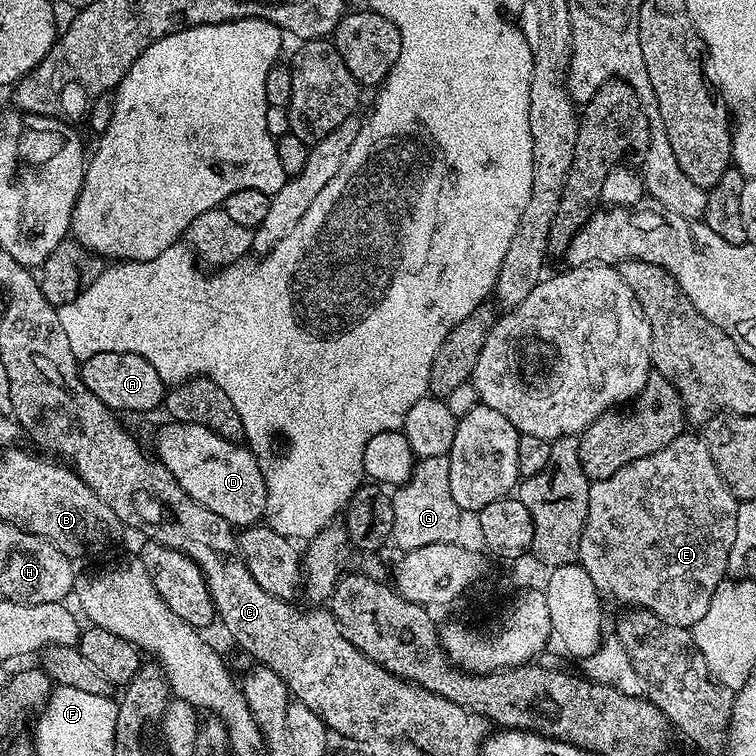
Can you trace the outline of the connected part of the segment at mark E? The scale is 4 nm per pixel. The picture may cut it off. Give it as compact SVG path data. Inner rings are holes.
M685 434L674 438L670 446L658 450L658 454L650 454L646 458L638 458L638 462L630 462L630 466L622 466L618 474L610 474L610 478L591 481L590 502L586 514L586 526L582 530L582 542L580 543L579 565L583 567L590 578L593 579L601 597L612 600L621 600L624 606L635 606L652 612L658 618L662 618L671 624L677 624L686 629L691 629L710 610L710 598L714 598L714 590L729 575L728 559L732 556L732 548L737 547L736 531L738 530L738 501L726 486L722 474L718 474L718 466L714 466L714 458L710 458L710 450L706 442L699 435Z

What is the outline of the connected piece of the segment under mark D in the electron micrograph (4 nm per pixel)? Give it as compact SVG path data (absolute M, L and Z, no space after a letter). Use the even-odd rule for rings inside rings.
M167 423L156 436L156 452L164 463L163 471L174 477L194 502L202 502L202 506L226 518L228 524L259 525L267 509L268 487L252 449L214 434L206 426Z

